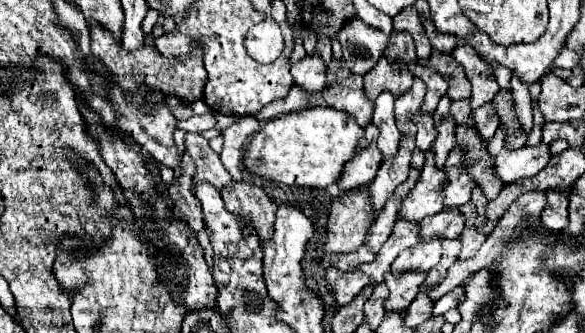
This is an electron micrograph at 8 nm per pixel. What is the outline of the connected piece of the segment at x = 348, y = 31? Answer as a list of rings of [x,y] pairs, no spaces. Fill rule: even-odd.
[[[353,19],[339,31],[339,41],[343,45],[343,61],[349,71],[355,75],[367,75],[383,57],[383,51],[389,45],[389,35]]]

